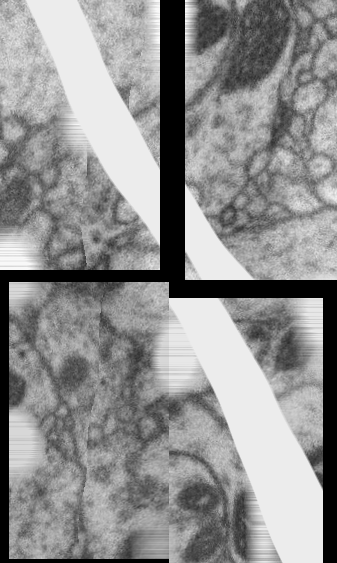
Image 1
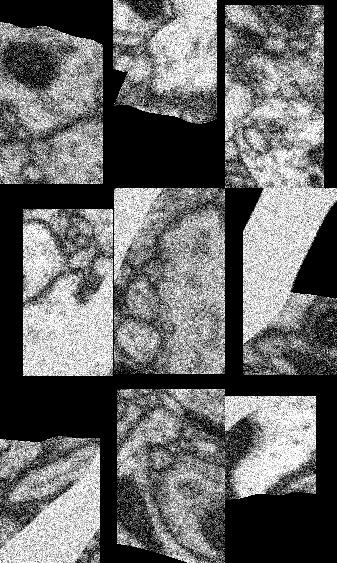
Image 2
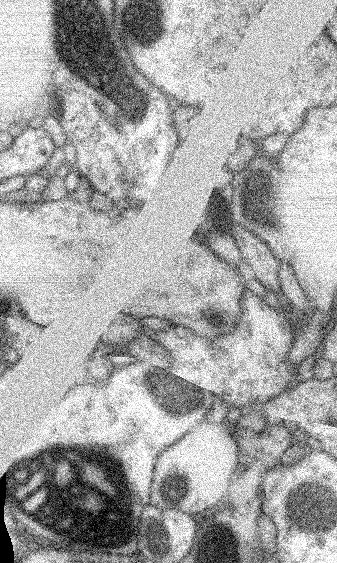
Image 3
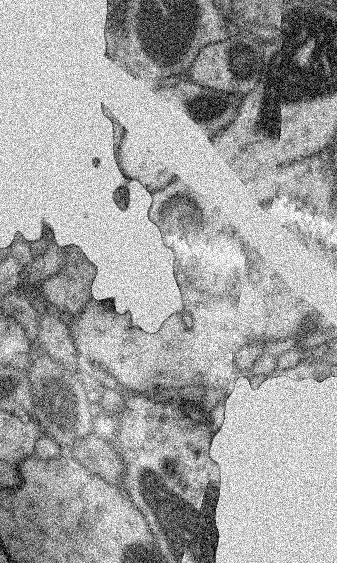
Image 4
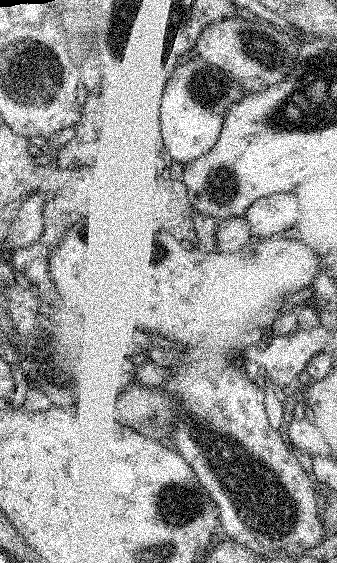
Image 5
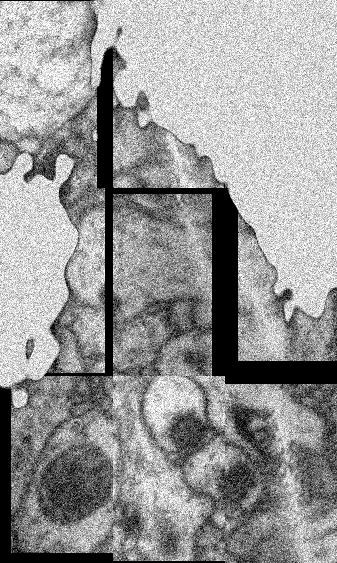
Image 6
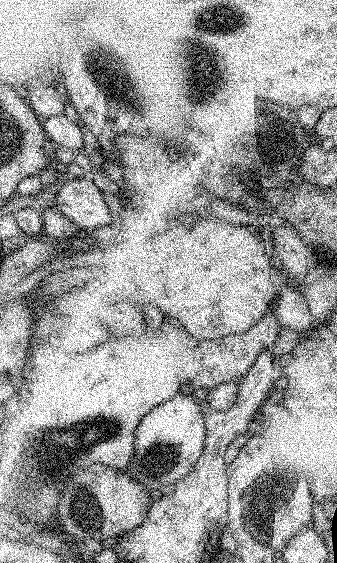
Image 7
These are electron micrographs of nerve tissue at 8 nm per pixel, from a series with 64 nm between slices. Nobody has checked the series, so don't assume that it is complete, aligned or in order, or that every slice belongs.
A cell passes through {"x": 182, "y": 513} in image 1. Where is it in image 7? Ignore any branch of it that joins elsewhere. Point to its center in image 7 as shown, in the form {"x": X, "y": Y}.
{"x": 172, "y": 439}

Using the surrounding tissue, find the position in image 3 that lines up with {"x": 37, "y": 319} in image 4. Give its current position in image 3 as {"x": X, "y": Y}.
{"x": 288, "y": 291}

